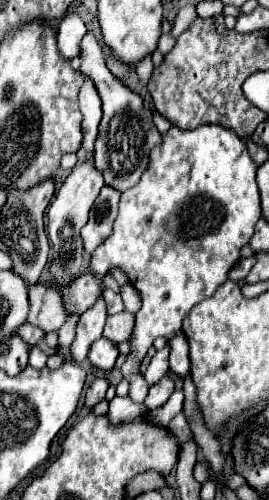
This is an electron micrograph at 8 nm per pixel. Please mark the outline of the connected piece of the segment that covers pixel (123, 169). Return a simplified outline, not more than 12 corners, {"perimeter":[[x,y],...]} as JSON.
{"perimeter":[[93,33],[81,73],[103,119],[93,151],[105,185],[125,191],[161,143],[143,99],[107,69]]}

